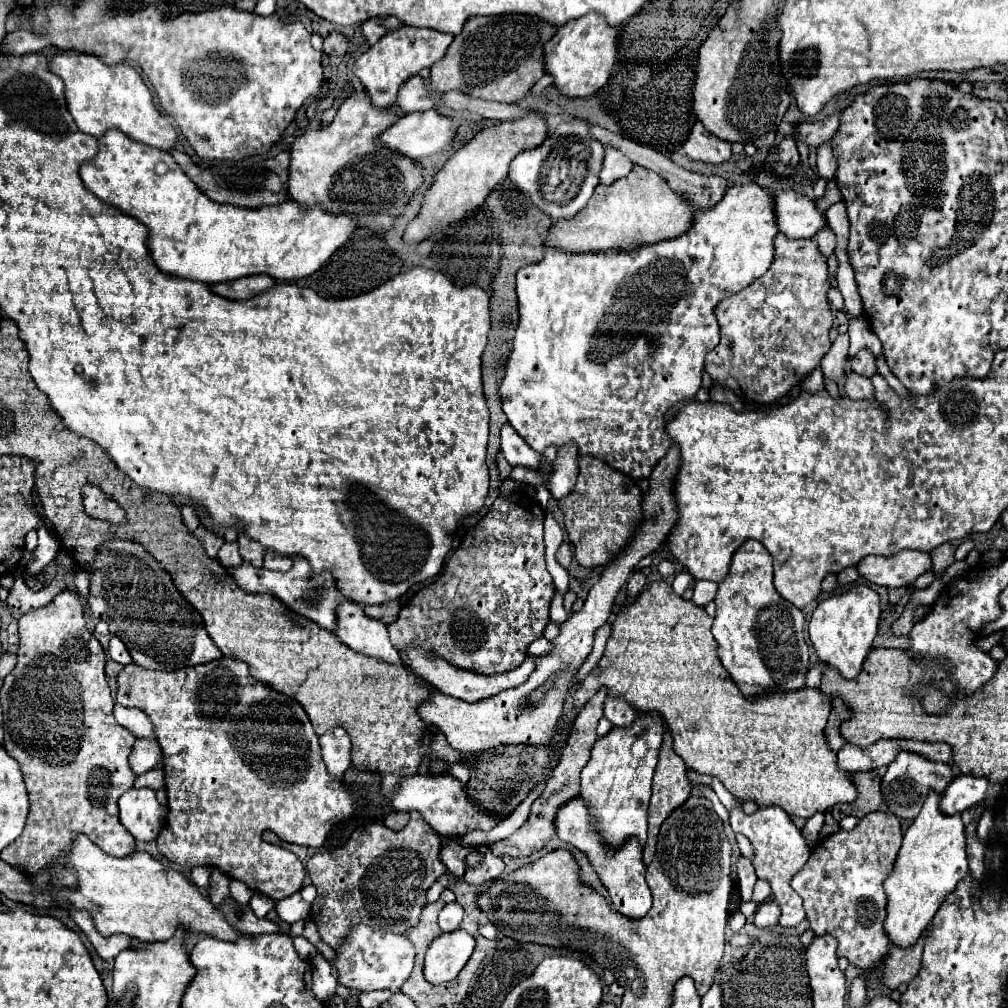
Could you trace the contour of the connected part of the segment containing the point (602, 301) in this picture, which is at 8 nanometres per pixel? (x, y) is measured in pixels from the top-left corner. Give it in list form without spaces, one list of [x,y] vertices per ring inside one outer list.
[[[749,183],[749,185],[733,185],[727,189],[727,193],[723,195],[723,199],[709,207],[709,209],[701,209],[701,207],[695,207],[693,209],[693,221],[691,221],[691,229],[685,231],[681,237],[673,237],[671,241],[659,241],[659,243],[653,243],[653,245],[635,245],[635,247],[629,247],[629,249],[609,249],[609,251],[591,251],[591,253],[565,253],[561,249],[555,249],[555,247],[547,247],[545,251],[545,257],[537,263],[531,263],[531,265],[525,265],[523,269],[517,271],[517,297],[518,297],[518,310],[519,310],[519,321],[517,325],[517,331],[515,331],[515,337],[513,337],[513,351],[511,351],[511,357],[507,361],[507,369],[505,369],[505,377],[501,381],[501,401],[503,401],[503,411],[511,423],[511,427],[539,453],[543,453],[549,445],[555,445],[557,449],[561,447],[567,447],[567,445],[575,445],[577,447],[577,453],[579,457],[585,457],[585,455],[591,455],[595,459],[601,459],[601,461],[607,461],[607,465],[611,465],[613,469],[629,475],[633,481],[639,481],[639,479],[647,479],[653,471],[653,467],[657,465],[657,461],[661,461],[661,457],[665,457],[667,449],[671,447],[671,441],[669,441],[669,435],[665,435],[665,413],[681,403],[681,401],[691,401],[695,397],[695,393],[701,389],[701,379],[703,379],[703,361],[705,361],[705,355],[709,351],[713,351],[715,345],[719,345],[719,323],[715,319],[715,305],[727,297],[733,297],[737,291],[745,289],[751,281],[755,281],[757,277],[761,277],[771,261],[773,261],[773,237],[777,235],[777,227],[775,227],[775,215],[773,215],[773,199],[769,197],[771,193],[755,183]]]

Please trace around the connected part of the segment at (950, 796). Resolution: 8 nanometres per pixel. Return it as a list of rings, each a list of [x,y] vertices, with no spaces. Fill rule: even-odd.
[[[957,775],[943,793],[941,811],[945,815],[963,813],[965,809],[983,801],[985,795],[987,795],[987,789],[989,789],[989,779],[987,777]]]

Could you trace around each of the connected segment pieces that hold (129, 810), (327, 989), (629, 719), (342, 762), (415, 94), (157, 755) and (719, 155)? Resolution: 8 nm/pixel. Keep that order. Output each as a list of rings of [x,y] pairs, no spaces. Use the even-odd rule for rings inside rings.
[[[129,789],[119,799],[121,825],[137,839],[151,841],[163,829],[163,809],[153,789]]]
[[[315,947],[315,957],[311,961],[313,967],[313,993],[317,999],[325,1001],[335,995],[337,989],[337,971],[331,969],[331,965],[325,961],[321,951]]]
[[[607,697],[607,701],[605,701],[605,717],[615,727],[629,727],[635,721],[637,711],[629,703],[625,703],[623,699],[611,699],[611,697]]]
[[[333,727],[321,735],[323,761],[327,771],[335,777],[343,777],[347,767],[351,765],[351,741],[343,727]]]
[[[409,77],[409,81],[405,81],[405,85],[401,85],[401,89],[399,89],[397,105],[405,113],[433,109],[435,103],[437,103],[437,99],[431,97],[431,93],[425,87],[425,83],[423,83],[421,77]]]
[[[137,739],[129,755],[129,765],[135,775],[141,775],[157,765],[161,759],[161,747],[153,739]]]
[[[695,121],[683,149],[687,157],[693,161],[717,165],[717,163],[725,163],[731,159],[731,143],[721,141],[715,135],[709,135],[699,121]]]

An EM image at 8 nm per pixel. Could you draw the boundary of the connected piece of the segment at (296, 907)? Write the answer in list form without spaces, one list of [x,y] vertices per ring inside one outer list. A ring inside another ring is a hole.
[[[297,891],[297,893],[293,893],[293,895],[289,895],[289,897],[281,899],[281,901],[277,901],[275,903],[275,911],[277,911],[277,915],[279,915],[281,921],[295,923],[295,921],[305,919],[309,915],[309,905],[303,901],[301,891]]]

